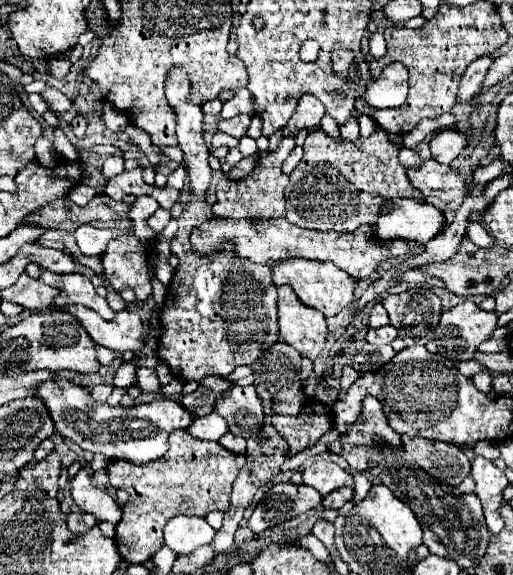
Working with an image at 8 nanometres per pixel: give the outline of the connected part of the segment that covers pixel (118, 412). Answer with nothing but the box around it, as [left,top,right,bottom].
[35,379,195,465]

